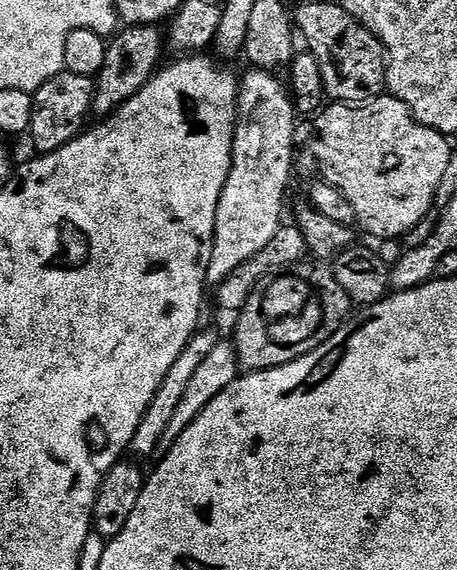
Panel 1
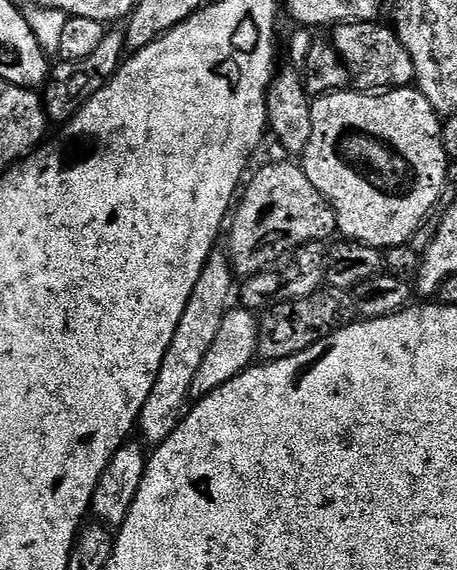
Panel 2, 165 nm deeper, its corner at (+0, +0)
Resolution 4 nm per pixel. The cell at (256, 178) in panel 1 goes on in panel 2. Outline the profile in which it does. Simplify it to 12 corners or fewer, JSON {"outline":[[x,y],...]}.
{"outline":[[209,256],[138,421],[145,445],[180,424],[190,386],[233,299]]}

